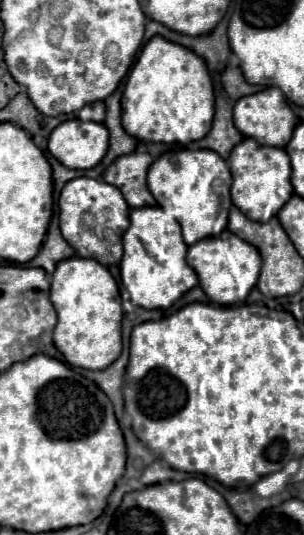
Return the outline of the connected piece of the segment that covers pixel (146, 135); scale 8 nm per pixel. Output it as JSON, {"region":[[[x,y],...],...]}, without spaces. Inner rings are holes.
{"region":[[[153,36],[141,50],[133,70],[127,76],[121,98],[123,128],[127,134],[145,142],[189,144],[201,140],[213,122],[215,96],[211,78],[207,78],[205,60],[193,50]]]}

